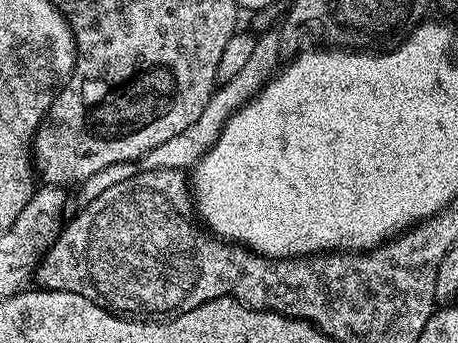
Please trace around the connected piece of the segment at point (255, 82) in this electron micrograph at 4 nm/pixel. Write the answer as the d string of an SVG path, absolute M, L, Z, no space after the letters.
M277 28L264 31L257 38L257 43L251 56L247 59L247 64L243 64L243 69L240 72L235 72L235 76L231 76L231 80L218 85L211 100L207 100L207 108L203 108L199 120L195 120L195 124L189 125L188 128L183 128L183 132L179 132L179 136L171 136L171 140L148 150L139 159L140 169L185 170L192 167L213 145L213 141L219 137L230 116L241 106L244 106L265 85L270 75L278 69L279 63L282 61L281 54L283 55L282 31L280 29L277 31Z

